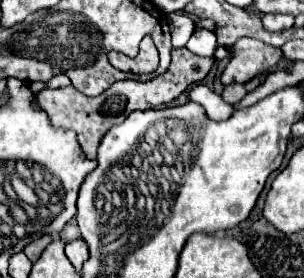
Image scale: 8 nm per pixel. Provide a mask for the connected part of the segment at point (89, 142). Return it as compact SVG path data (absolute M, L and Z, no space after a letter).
M182 47L182 49L172 49L172 63L170 63L168 71L150 79L150 81L122 79L122 81L116 81L112 87L108 87L98 97L86 97L72 85L64 87L64 89L44 89L38 95L34 95L34 99L48 113L50 121L56 127L66 127L66 129L76 131L80 147L86 153L86 157L96 159L96 149L98 149L104 133L112 125L122 123L128 117L128 113L132 113L136 109L146 111L156 105L164 105L164 103L178 99L180 93L184 93L188 87L192 87L194 83L200 83L208 75L212 65L214 65L212 57L198 57L198 55L190 53L186 47Z

